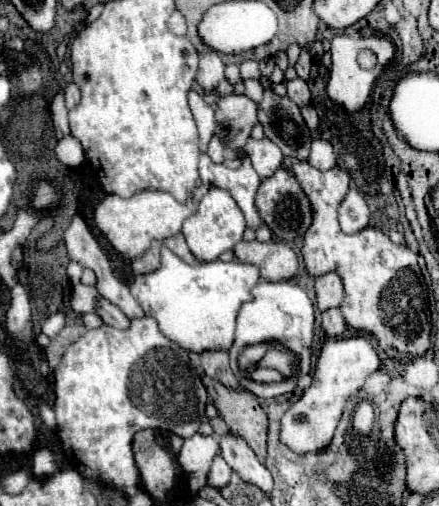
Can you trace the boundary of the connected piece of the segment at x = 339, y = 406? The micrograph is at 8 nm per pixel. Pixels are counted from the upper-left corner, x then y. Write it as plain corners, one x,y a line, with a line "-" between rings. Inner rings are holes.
359,334
347,340
327,338
317,360
313,384
303,392
299,402
295,402
285,412
281,420
281,442
291,450
295,450
297,454
319,452
321,448
325,448
333,438
333,432
337,428
337,422
343,414
347,400
359,392
365,380
375,370
379,370
379,366
381,366
381,358
367,336

